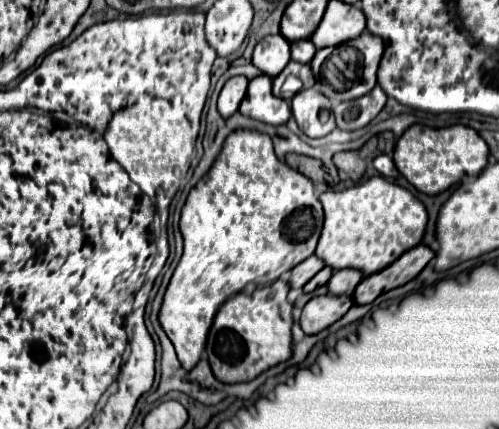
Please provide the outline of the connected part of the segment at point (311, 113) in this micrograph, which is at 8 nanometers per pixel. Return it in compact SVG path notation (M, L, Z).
M314 88L300 90L294 96L292 114L298 122L298 128L310 138L322 138L336 128L330 100Z

